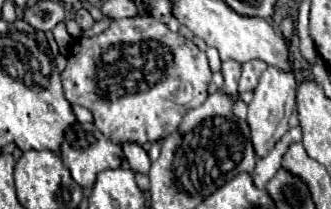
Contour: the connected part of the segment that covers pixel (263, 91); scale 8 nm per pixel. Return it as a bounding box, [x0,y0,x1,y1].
[247,67,297,157]

